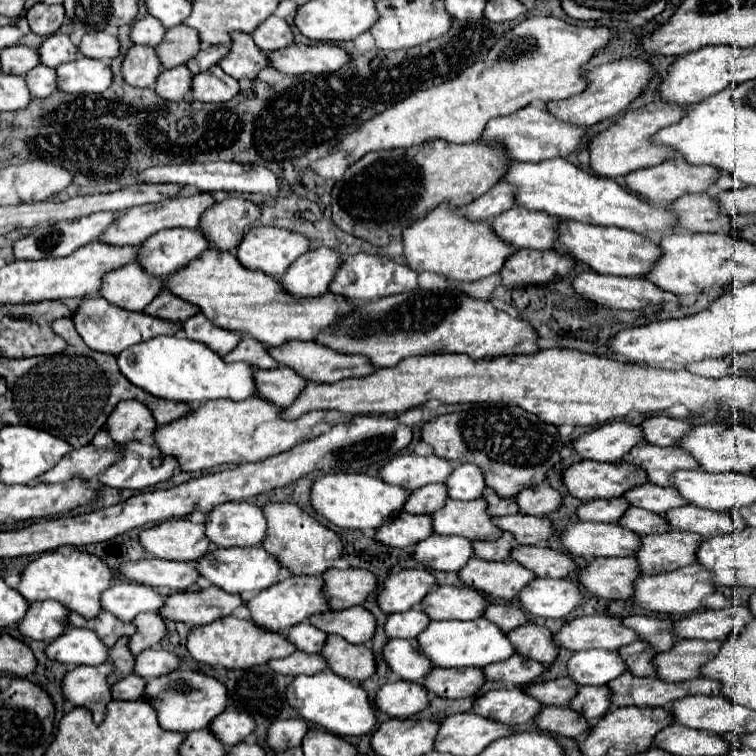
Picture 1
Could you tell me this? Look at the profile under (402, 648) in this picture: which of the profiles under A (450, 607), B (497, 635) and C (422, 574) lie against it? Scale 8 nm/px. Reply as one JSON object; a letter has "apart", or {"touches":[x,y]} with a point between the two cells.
{"A":"apart","B":{"touches":[424,653]},"C":"apart"}

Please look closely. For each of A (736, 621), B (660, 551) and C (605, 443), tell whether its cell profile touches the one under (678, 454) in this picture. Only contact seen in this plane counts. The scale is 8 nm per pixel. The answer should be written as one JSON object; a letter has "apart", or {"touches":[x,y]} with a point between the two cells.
{"A":"apart","B":"apart","C":{"touches":[632,449]}}

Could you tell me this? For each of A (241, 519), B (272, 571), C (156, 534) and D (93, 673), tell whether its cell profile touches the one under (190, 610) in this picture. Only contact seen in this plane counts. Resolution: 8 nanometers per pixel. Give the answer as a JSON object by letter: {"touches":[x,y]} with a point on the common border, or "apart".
{"A":"apart","B":{"touches":[224,589]},"C":"apart","D":"apart"}

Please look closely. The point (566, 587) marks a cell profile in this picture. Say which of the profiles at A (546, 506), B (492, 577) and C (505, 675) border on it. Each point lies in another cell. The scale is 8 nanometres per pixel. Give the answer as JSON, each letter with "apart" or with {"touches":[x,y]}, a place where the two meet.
{"A":"apart","B":{"touches":[524,587]},"C":"apart"}

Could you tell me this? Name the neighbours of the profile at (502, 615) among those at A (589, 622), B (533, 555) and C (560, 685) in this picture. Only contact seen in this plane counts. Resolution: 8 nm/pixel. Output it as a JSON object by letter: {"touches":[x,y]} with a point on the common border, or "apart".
{"A":"apart","B":"apart","C":"apart"}

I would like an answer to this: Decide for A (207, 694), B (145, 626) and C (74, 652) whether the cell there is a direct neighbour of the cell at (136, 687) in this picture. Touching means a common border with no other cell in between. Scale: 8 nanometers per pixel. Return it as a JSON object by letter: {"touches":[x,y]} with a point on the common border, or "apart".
{"A":{"touches":[144,689]},"B":"apart","C":"apart"}

